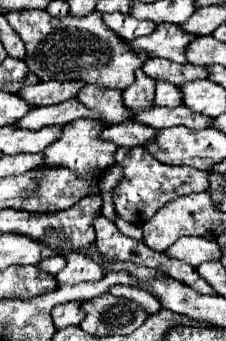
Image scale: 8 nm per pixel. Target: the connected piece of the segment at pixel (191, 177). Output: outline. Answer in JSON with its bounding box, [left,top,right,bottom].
[113,147,209,225]

